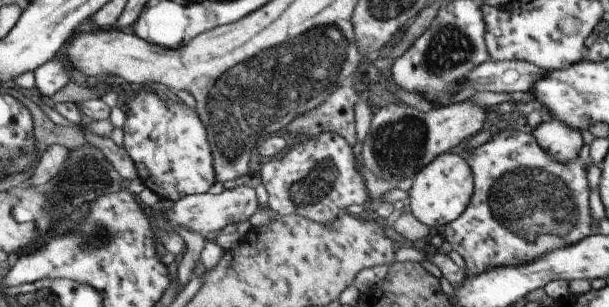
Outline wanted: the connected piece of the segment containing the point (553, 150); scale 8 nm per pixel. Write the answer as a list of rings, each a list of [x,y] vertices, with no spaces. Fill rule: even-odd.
[[[551,118],[548,122],[540,122],[533,130],[529,130],[539,148],[557,162],[571,162],[575,160],[581,148],[581,134],[579,130],[569,128],[565,122]]]

